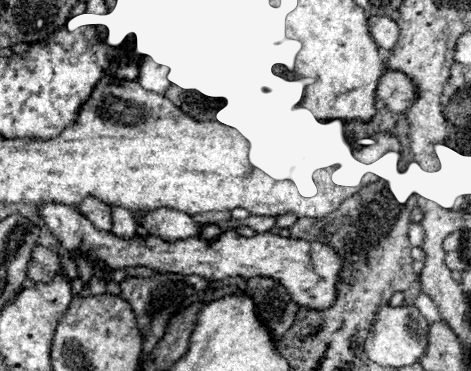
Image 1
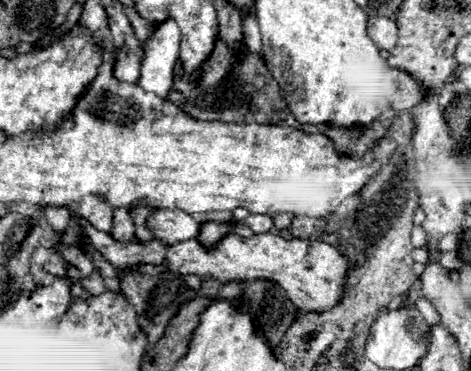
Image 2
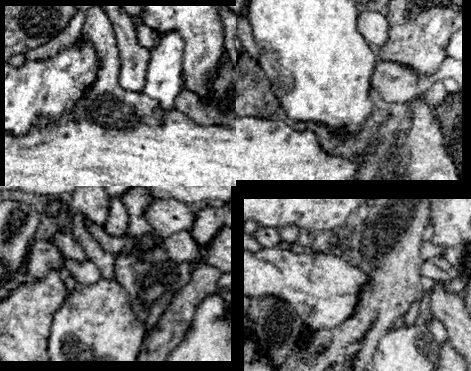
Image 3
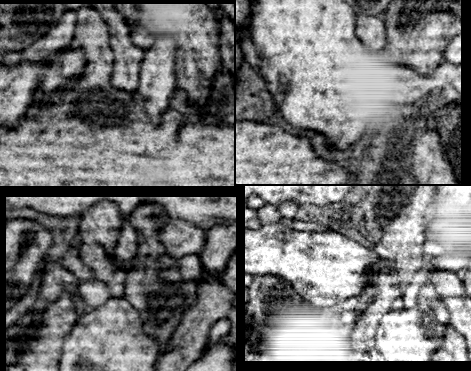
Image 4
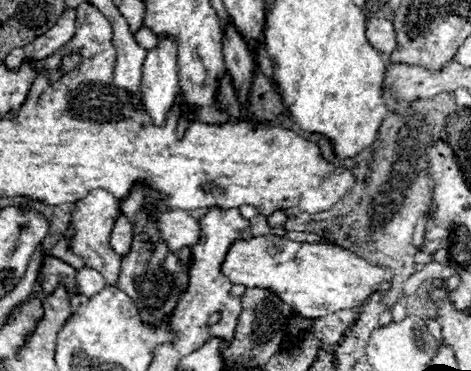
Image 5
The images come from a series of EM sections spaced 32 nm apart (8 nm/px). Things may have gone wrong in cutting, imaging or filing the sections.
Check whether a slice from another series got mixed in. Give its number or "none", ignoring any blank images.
none

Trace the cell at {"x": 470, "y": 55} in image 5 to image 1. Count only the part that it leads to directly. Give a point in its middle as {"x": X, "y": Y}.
{"x": 470, "y": 47}

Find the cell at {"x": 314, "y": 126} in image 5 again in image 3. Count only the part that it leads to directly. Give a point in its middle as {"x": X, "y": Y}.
{"x": 320, "y": 67}

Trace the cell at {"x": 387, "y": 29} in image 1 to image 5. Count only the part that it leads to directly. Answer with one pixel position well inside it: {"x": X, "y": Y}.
{"x": 382, "y": 34}

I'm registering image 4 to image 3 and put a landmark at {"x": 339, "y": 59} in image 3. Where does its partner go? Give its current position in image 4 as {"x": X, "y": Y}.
{"x": 337, "y": 63}

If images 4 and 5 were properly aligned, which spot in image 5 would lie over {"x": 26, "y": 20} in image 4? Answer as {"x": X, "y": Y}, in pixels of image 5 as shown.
{"x": 28, "y": 17}

